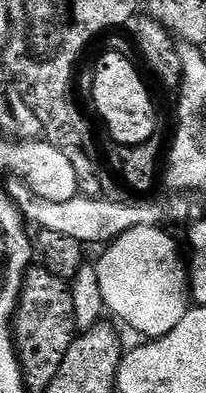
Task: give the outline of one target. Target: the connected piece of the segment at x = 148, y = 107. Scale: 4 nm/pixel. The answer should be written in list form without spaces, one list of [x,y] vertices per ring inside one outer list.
[[[107,53],[100,59],[99,66],[95,69],[95,78],[91,81],[91,97],[116,146],[140,145],[156,136],[155,105],[151,102],[151,93],[147,90],[138,67],[125,54]]]

